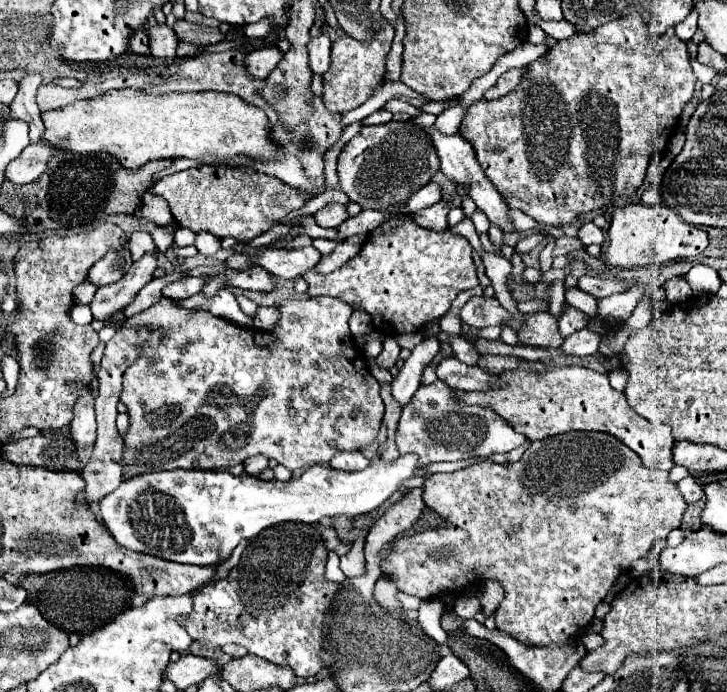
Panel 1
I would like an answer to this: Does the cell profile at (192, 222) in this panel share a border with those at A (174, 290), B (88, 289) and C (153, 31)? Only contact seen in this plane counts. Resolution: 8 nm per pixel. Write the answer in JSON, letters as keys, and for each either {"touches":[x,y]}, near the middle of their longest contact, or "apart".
{"A":"apart","B":"apart","C":"apart"}

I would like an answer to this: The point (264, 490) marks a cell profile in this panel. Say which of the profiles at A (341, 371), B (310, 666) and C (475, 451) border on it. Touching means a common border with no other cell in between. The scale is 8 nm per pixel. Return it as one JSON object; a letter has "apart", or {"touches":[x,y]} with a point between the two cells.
{"A":{"touches":[190,469]},"B":{"touches":[281,524]},"C":{"touches":[417,455]}}

